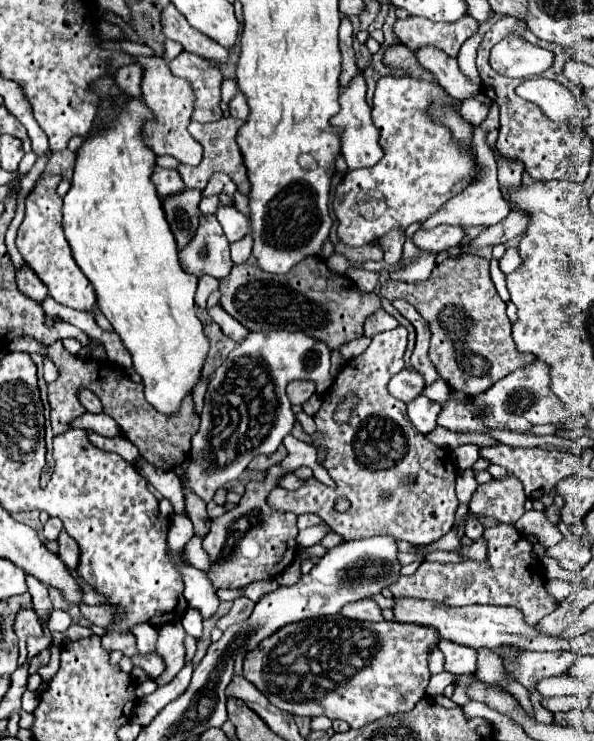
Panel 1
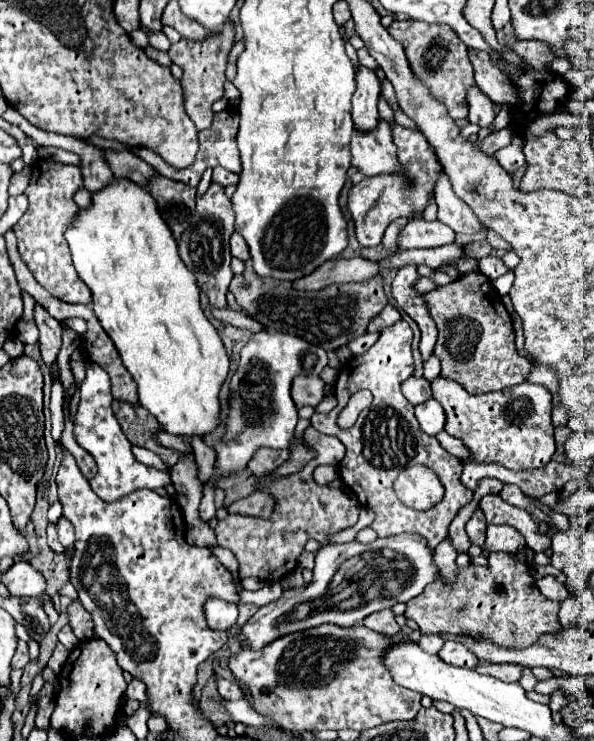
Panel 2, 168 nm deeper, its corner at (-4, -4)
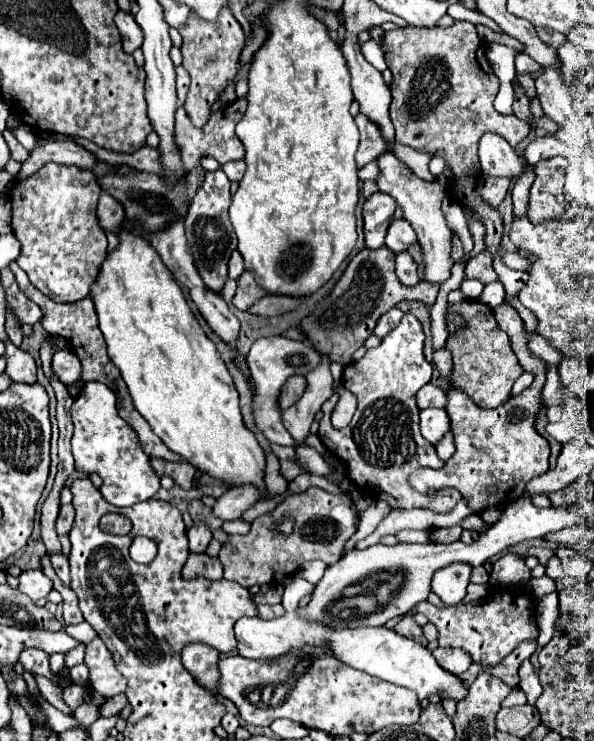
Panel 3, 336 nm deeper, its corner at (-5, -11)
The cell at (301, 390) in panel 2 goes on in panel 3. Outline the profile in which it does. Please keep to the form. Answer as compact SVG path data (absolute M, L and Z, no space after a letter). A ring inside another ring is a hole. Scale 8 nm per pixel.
M291 377L291 379L283 385L283 389L281 389L279 407L283 407L283 411L285 411L285 409L289 409L291 405L295 405L297 399L301 399L301 395L305 393L305 385L307 385L305 377Z

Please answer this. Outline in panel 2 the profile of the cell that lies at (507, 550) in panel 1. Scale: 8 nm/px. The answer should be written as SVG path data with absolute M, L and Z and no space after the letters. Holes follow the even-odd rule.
M492 552L488 566L462 568L458 582L444 586L438 578L428 588L406 604L406 616L412 618L422 634L460 634L470 638L486 638L492 644L506 648L528 648L546 632L560 628L560 604L542 596L534 586L528 564L522 564L506 552Z

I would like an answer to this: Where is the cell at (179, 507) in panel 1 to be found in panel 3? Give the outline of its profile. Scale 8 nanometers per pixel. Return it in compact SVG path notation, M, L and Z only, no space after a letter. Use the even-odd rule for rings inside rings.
M87 381L71 407L73 431L73 457L77 471L97 473L103 479L101 495L115 507L129 507L139 501L151 499L159 491L159 477L151 469L149 457L143 453L135 431L117 415L115 393L99 383Z

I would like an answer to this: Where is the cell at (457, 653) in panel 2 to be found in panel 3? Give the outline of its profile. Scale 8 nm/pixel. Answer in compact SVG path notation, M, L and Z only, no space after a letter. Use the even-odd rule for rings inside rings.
M437 647L433 651L437 663L445 669L445 671L451 671L453 675L459 675L459 673L465 673L467 667L471 665L471 657L467 655L467 651L463 649L445 649L445 647Z

